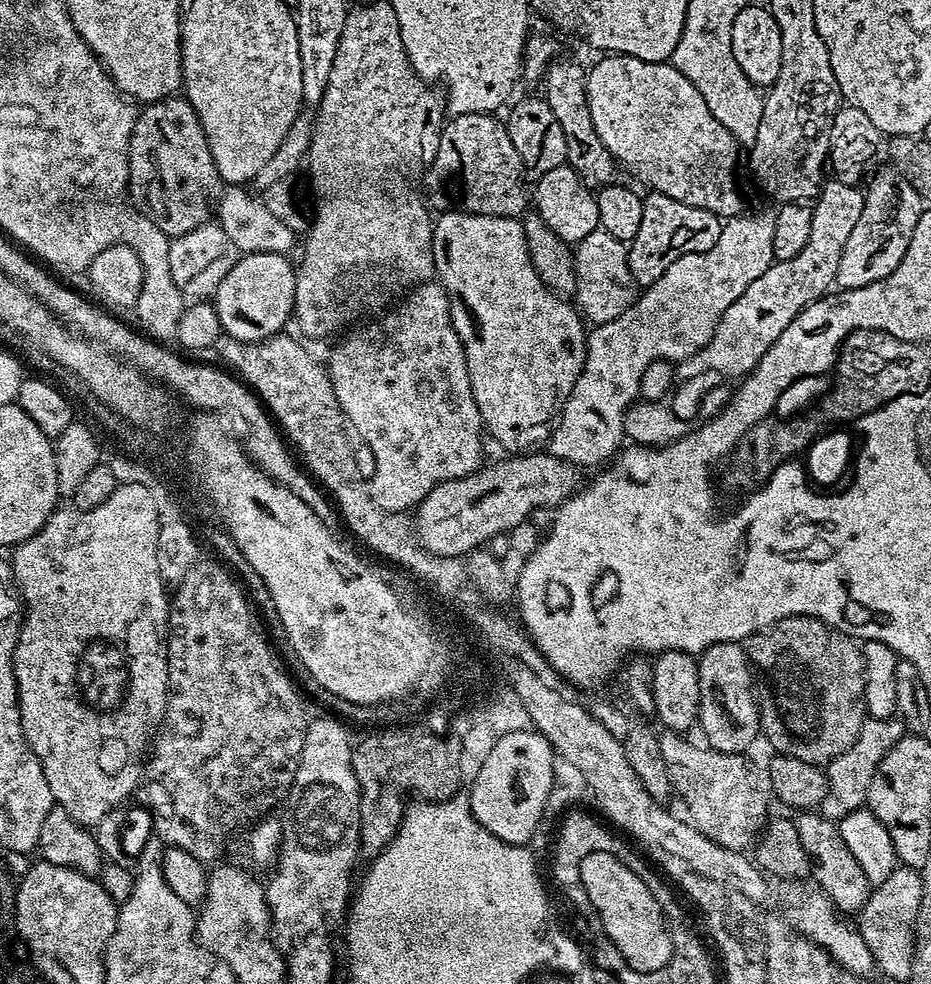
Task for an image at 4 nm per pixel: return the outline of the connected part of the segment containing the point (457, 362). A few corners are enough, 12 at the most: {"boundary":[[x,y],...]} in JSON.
{"boundary":[[439,282],[326,360],[407,513],[482,466],[486,436]]}

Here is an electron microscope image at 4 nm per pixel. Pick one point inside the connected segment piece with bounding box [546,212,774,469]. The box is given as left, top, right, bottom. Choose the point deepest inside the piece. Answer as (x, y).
(672, 318)

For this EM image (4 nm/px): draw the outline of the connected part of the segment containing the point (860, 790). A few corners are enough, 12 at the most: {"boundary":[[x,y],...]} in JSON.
{"boundary":[[868,716],[846,754],[826,766],[820,815],[865,807],[878,762],[906,735],[900,719]]}

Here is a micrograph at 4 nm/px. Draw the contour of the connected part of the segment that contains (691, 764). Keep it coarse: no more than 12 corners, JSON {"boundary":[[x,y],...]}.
{"boundary":[[659,733],[691,827],[735,852],[773,803],[774,749],[716,752]]}

